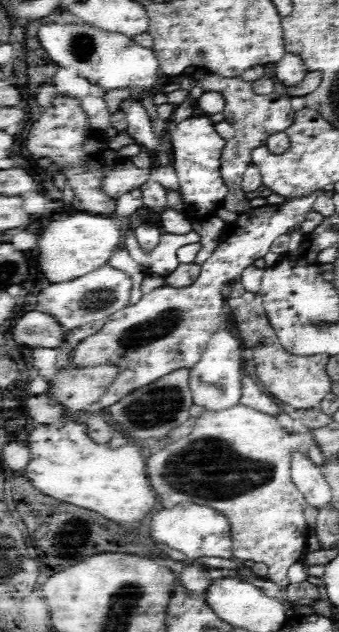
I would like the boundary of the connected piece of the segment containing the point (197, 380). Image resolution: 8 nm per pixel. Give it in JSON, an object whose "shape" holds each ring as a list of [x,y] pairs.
{"shape":[[[221,327],[215,337],[209,341],[201,361],[189,371],[189,389],[193,395],[193,405],[205,407],[207,411],[227,411],[235,405],[239,405],[241,399],[241,377],[243,369],[247,367],[245,361],[241,361],[239,353],[239,341],[237,335],[233,335],[231,327]]]}

